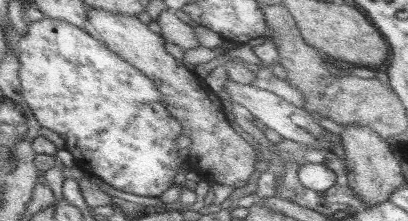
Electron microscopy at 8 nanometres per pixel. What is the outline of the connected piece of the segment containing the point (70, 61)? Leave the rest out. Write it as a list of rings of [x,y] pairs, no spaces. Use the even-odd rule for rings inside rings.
[[[43,18],[28,25],[25,36],[16,45],[19,59],[21,95],[41,127],[65,139],[69,151],[83,172],[99,177],[116,190],[158,198],[180,177],[184,151],[175,144],[183,128],[169,116],[157,85],[136,67],[113,54],[95,36],[59,19]]]

